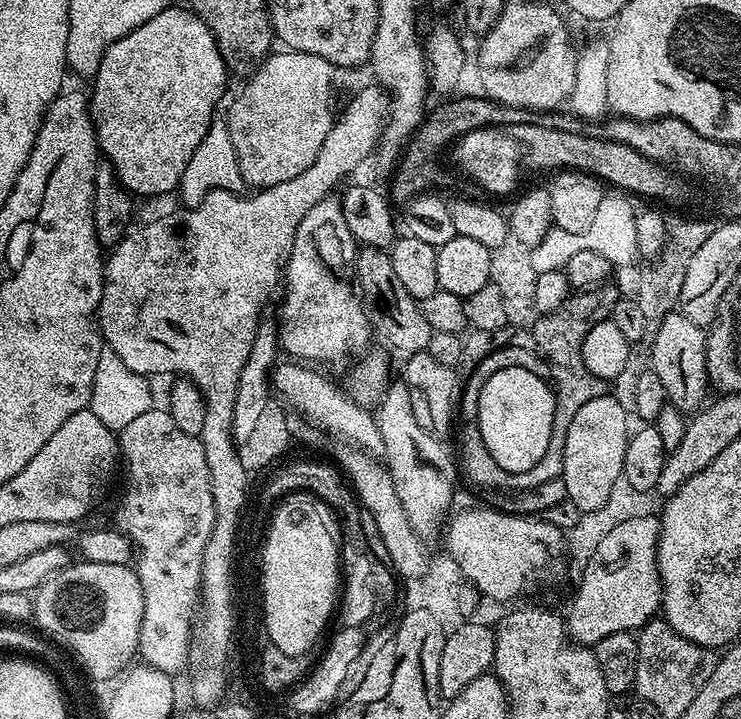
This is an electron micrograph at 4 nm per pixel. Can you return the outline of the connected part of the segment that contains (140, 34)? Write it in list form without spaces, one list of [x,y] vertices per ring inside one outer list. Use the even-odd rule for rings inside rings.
[[[173,6],[162,10],[162,14],[154,14],[154,18],[150,18],[150,22],[142,22],[142,26],[138,26],[138,30],[134,30],[126,38],[118,38],[118,42],[114,42],[105,50],[102,54],[102,62],[91,81],[91,84],[93,84],[92,92],[90,91],[90,107],[94,130],[96,131],[96,146],[99,155],[112,165],[112,169],[122,182],[122,186],[126,191],[132,193],[133,197],[164,196],[167,192],[175,193],[179,189],[180,179],[183,176],[183,171],[186,170],[187,163],[190,162],[194,150],[205,138],[206,132],[210,130],[212,121],[217,115],[216,103],[224,96],[224,83],[228,80],[228,71],[230,71],[229,65],[220,55],[216,40],[212,37],[212,32],[206,26],[206,22],[202,22],[200,16],[184,6],[181,6],[181,8]]]

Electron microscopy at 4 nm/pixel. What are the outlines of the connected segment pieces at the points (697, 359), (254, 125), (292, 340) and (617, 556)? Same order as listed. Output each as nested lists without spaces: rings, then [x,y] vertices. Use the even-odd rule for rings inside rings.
[[[683,311],[669,313],[654,338],[652,365],[650,371],[658,374],[668,395],[668,403],[682,414],[692,414],[705,403],[704,395],[710,392],[708,371],[706,370],[706,350],[708,342],[705,329],[699,328]]]
[[[276,50],[257,68],[233,102],[226,121],[245,185],[259,190],[298,178],[318,158],[318,150],[322,150],[334,123],[334,66],[318,54]]]
[[[333,194],[318,202],[318,206],[314,206],[296,227],[288,263],[282,273],[284,301],[280,304],[280,316],[278,315],[280,347],[292,355],[289,357],[293,361],[315,362],[317,365],[340,364],[360,351],[363,353],[363,348],[374,340],[372,321],[353,284],[357,251],[358,245],[350,234],[350,226],[346,226],[346,214],[342,214],[339,195]]]
[[[655,515],[628,518],[604,533],[597,548],[589,551],[576,588],[576,597],[566,611],[568,635],[575,643],[595,646],[608,635],[635,633],[661,611],[664,588],[656,565],[660,522]]]

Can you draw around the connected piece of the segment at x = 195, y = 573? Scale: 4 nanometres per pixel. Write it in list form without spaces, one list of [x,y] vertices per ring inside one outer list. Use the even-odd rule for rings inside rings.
[[[153,406],[150,410],[146,410],[146,414],[138,414],[138,418],[134,418],[134,422],[129,422],[125,428],[119,429],[118,452],[122,457],[122,472],[123,468],[125,472],[125,492],[121,494],[120,501],[116,504],[114,527],[116,531],[121,532],[135,545],[134,567],[138,574],[138,582],[142,582],[142,598],[144,599],[138,656],[147,667],[157,668],[169,674],[177,674],[176,672],[182,671],[183,668],[185,671],[190,664],[190,645],[194,637],[194,621],[197,619],[198,609],[201,607],[200,571],[202,570],[202,558],[206,550],[206,542],[214,530],[214,522],[216,521],[216,507],[214,506],[214,494],[212,493],[212,475],[209,474],[208,467],[206,466],[204,444],[199,436],[191,436],[190,434],[185,434],[183,430],[178,430],[174,418],[170,418],[170,414],[163,407]]]

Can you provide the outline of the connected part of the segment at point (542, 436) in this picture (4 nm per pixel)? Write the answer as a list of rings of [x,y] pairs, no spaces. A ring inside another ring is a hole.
[[[500,368],[480,388],[476,420],[480,423],[480,440],[484,443],[481,445],[483,451],[507,472],[530,470],[530,466],[546,454],[546,446],[550,446],[556,393],[553,385],[541,376],[528,368]]]

